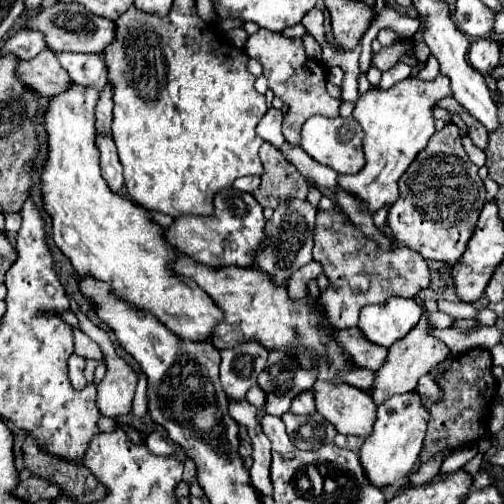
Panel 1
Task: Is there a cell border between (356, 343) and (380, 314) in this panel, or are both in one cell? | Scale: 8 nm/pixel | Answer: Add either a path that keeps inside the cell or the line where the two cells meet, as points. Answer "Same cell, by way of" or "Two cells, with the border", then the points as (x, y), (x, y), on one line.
Two cells, with the border (358, 326), (362, 334), (371, 343), (388, 348)

